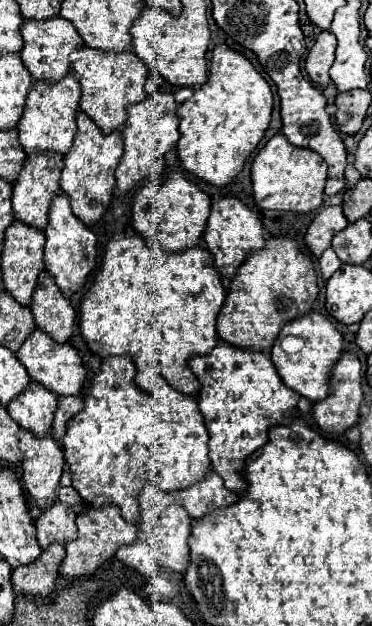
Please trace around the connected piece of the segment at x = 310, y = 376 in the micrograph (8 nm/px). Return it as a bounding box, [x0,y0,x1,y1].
[271,310,343,402]

